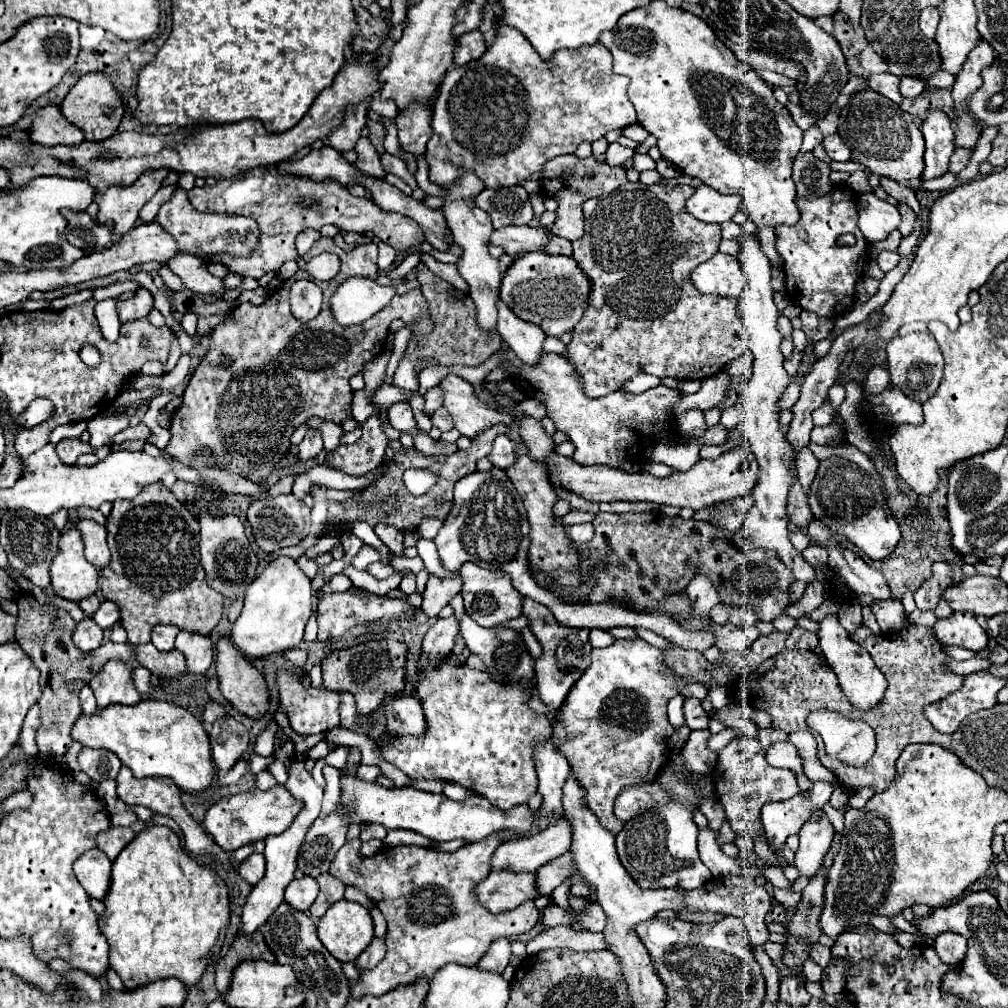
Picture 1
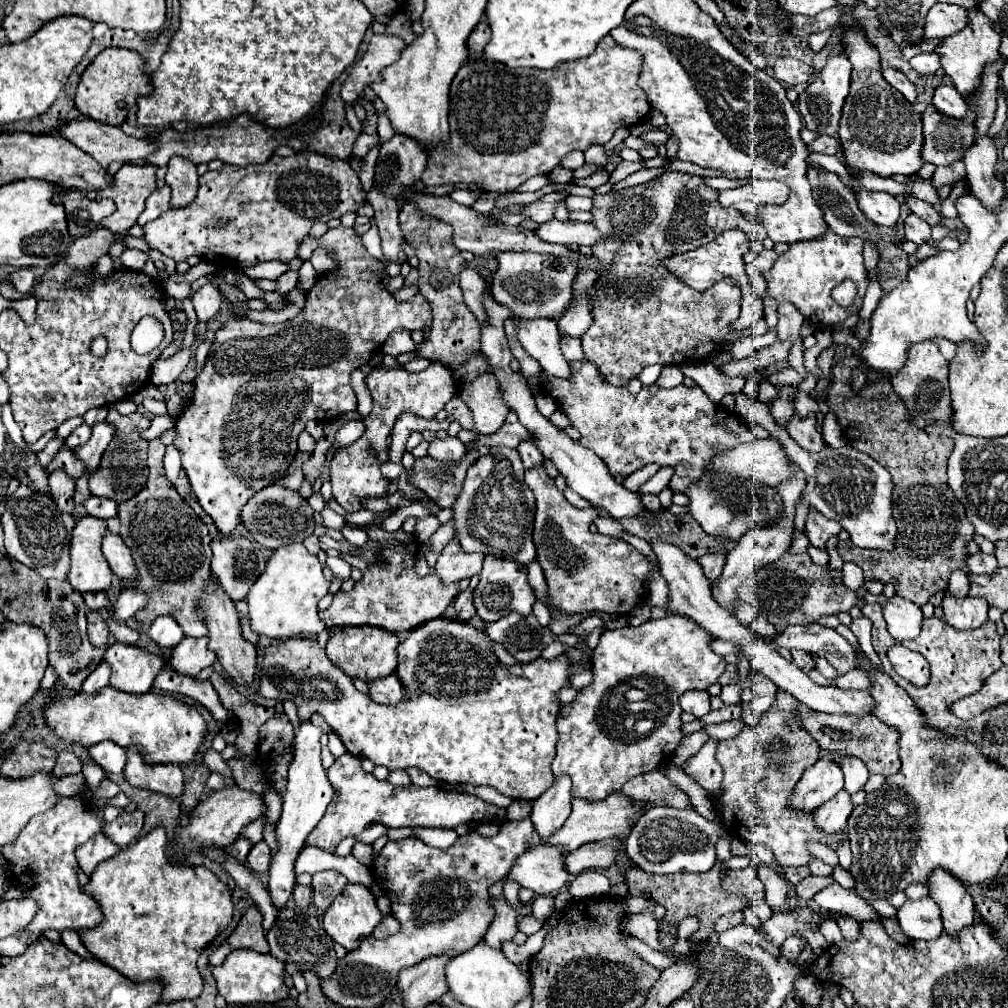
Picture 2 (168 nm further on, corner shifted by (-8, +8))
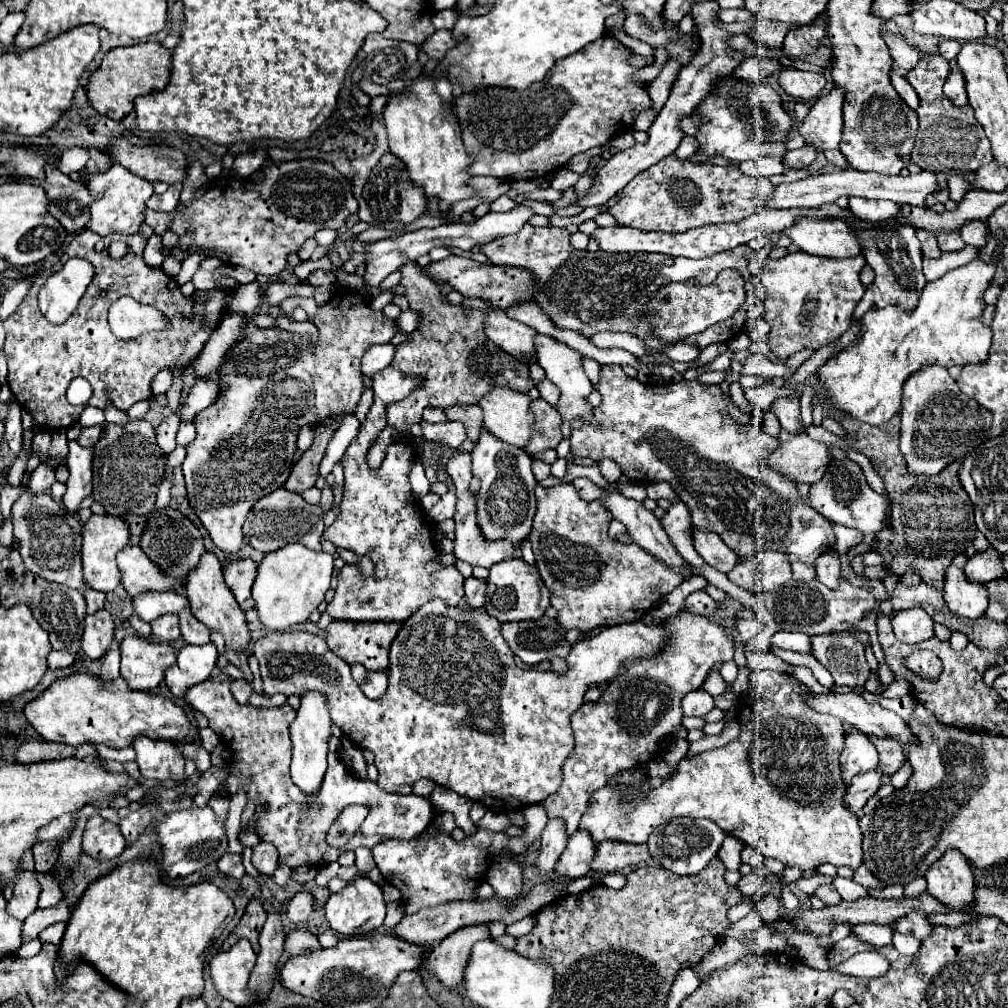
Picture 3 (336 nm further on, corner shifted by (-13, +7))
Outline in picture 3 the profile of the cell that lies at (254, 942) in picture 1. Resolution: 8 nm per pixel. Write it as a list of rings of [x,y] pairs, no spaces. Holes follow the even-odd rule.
[[[251,899],[249,905],[247,905],[247,909],[245,909],[245,913],[243,913],[243,917],[241,917],[241,921],[231,931],[231,935],[225,939],[225,943],[223,943],[221,949],[227,951],[239,939],[247,939],[251,943],[253,951],[257,953],[259,951],[259,941],[257,939],[259,939],[259,933],[261,933],[261,927],[263,927],[265,919],[267,919],[267,911],[263,909],[261,901],[259,899]]]

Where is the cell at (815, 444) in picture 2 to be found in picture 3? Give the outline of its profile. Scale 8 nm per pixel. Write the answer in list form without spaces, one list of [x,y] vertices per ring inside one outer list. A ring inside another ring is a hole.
[[[781,397],[781,399],[777,399],[777,401],[773,401],[771,403],[771,411],[775,413],[775,417],[779,419],[779,423],[781,423],[781,427],[787,431],[787,433],[791,433],[791,435],[795,435],[795,433],[799,433],[799,429],[801,429],[801,421],[799,421],[799,399],[793,399],[793,397]]]

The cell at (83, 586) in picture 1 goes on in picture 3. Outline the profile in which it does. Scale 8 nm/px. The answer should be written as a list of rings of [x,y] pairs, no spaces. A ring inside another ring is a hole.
[[[91,515],[83,527],[83,575],[91,589],[109,593],[121,583],[121,573],[115,563],[115,555],[129,543],[129,523],[123,517]]]

